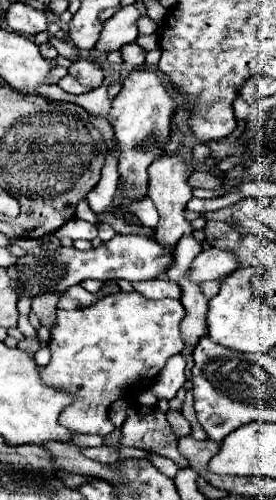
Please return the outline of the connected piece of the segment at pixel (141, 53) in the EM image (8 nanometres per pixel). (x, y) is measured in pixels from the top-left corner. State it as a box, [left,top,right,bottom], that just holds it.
[121,43,145,67]

